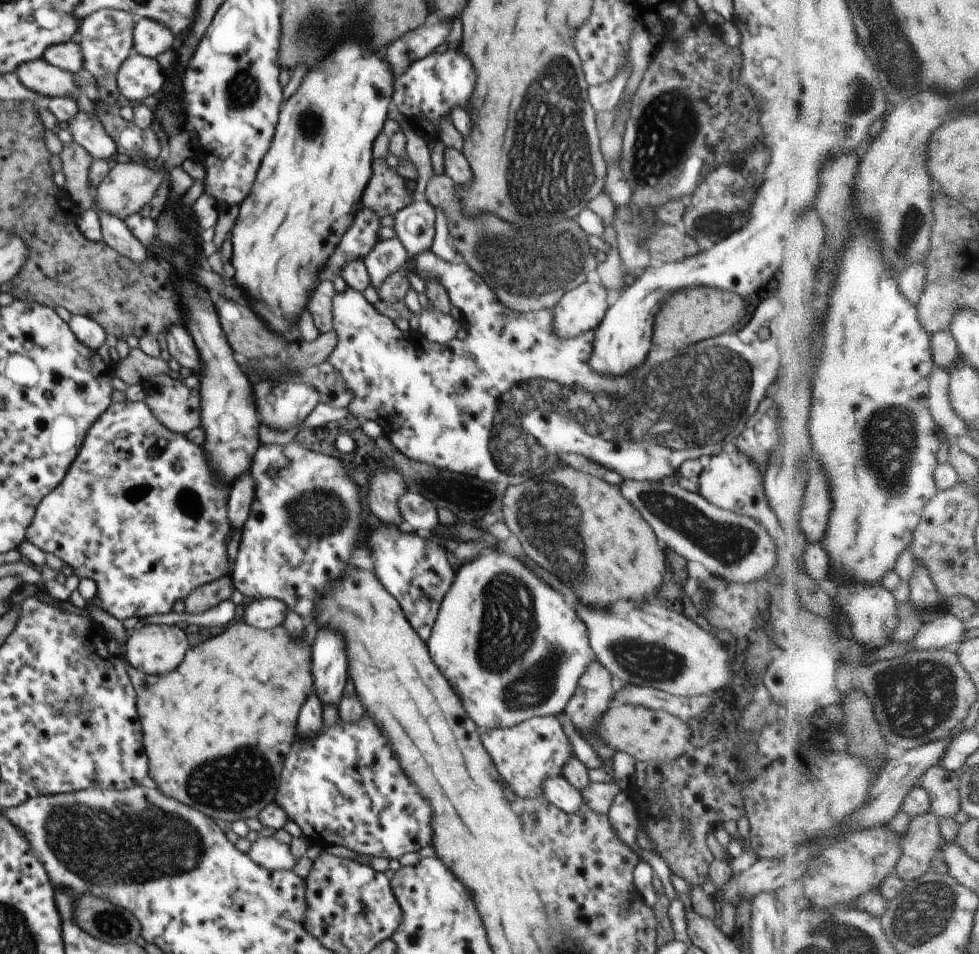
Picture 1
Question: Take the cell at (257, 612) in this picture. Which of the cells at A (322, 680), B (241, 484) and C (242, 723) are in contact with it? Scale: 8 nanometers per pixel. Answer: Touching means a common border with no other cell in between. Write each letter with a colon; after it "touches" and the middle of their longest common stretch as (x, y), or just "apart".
A: apart
B: apart
C: touches (261, 628)

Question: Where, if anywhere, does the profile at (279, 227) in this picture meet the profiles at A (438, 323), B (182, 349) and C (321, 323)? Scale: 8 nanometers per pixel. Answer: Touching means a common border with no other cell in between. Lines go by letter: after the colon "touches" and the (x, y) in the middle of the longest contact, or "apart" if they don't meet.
A: apart
B: apart
C: touches (312, 292)

